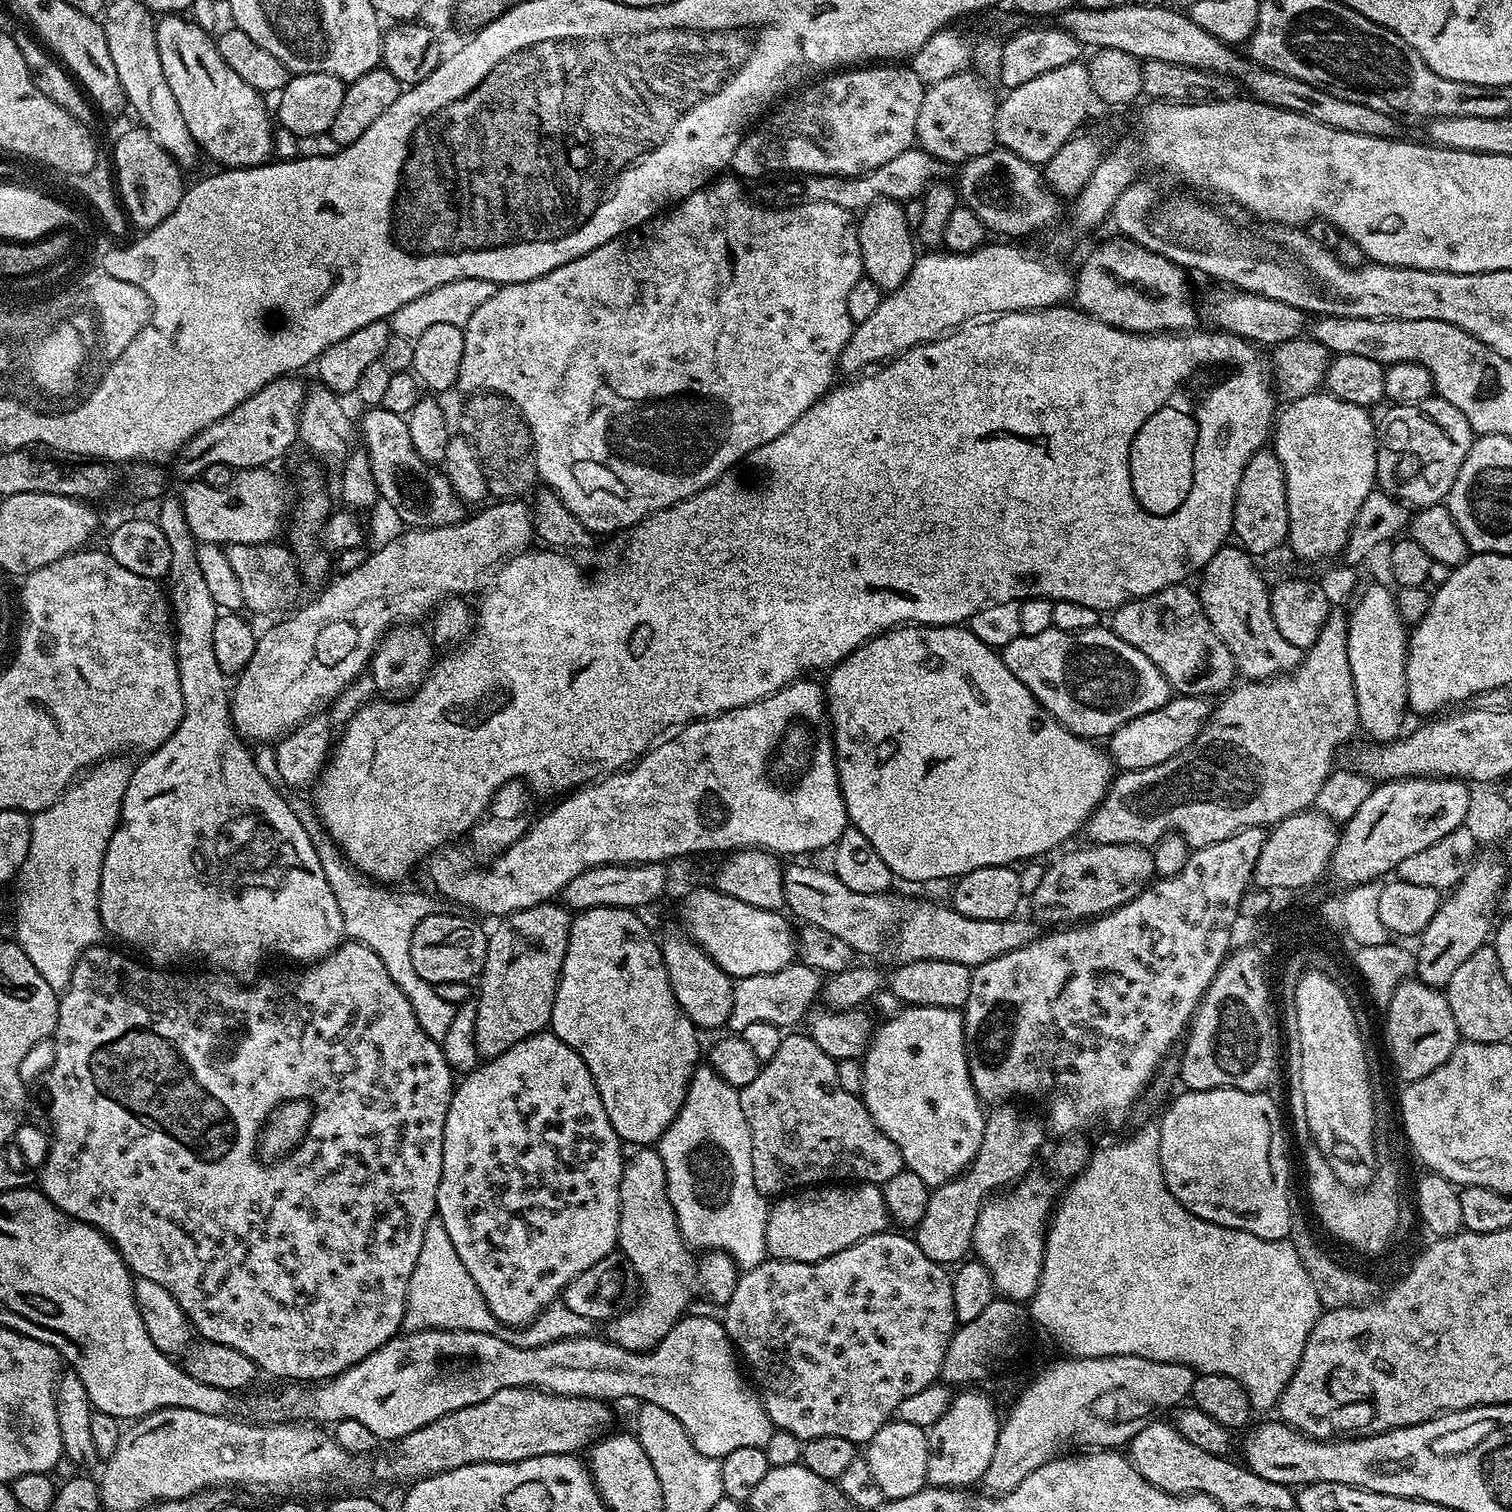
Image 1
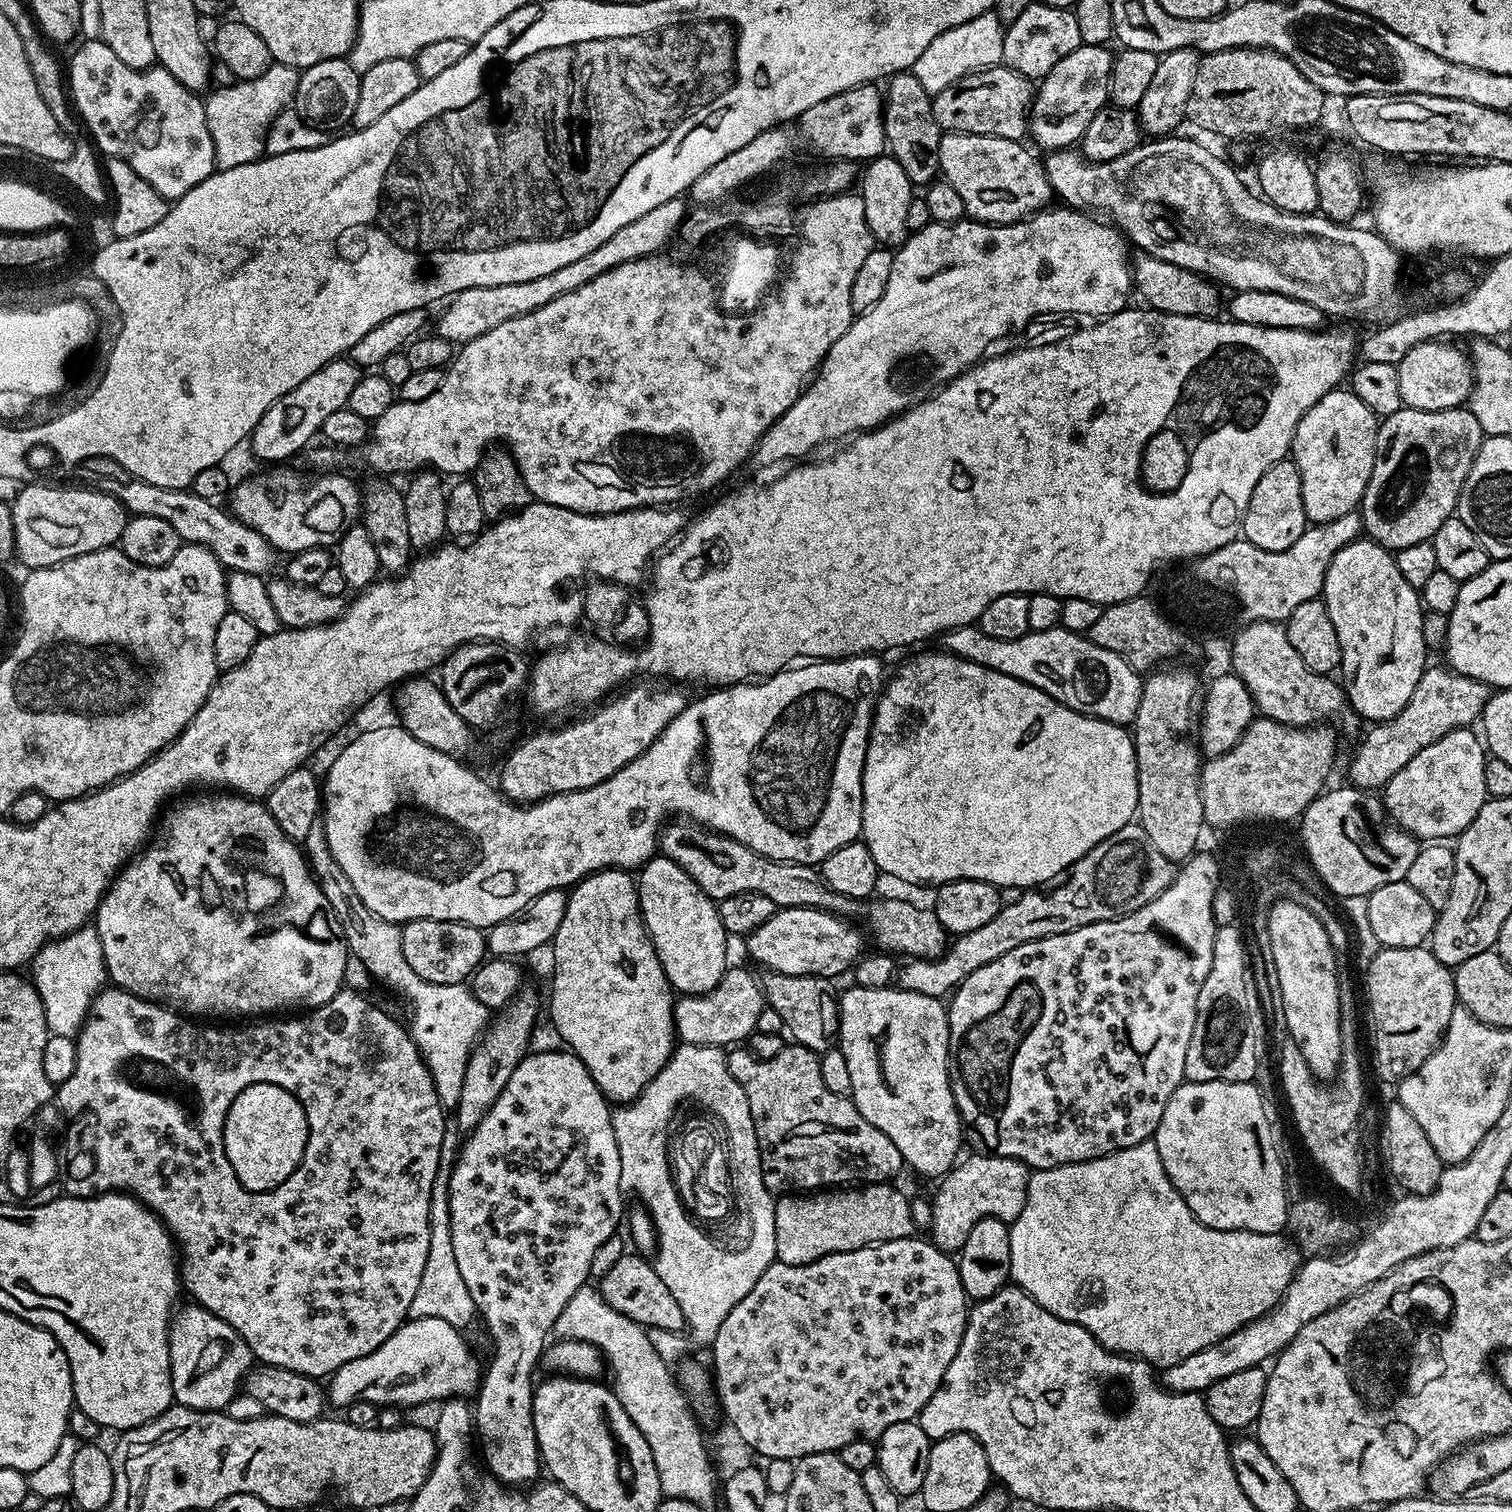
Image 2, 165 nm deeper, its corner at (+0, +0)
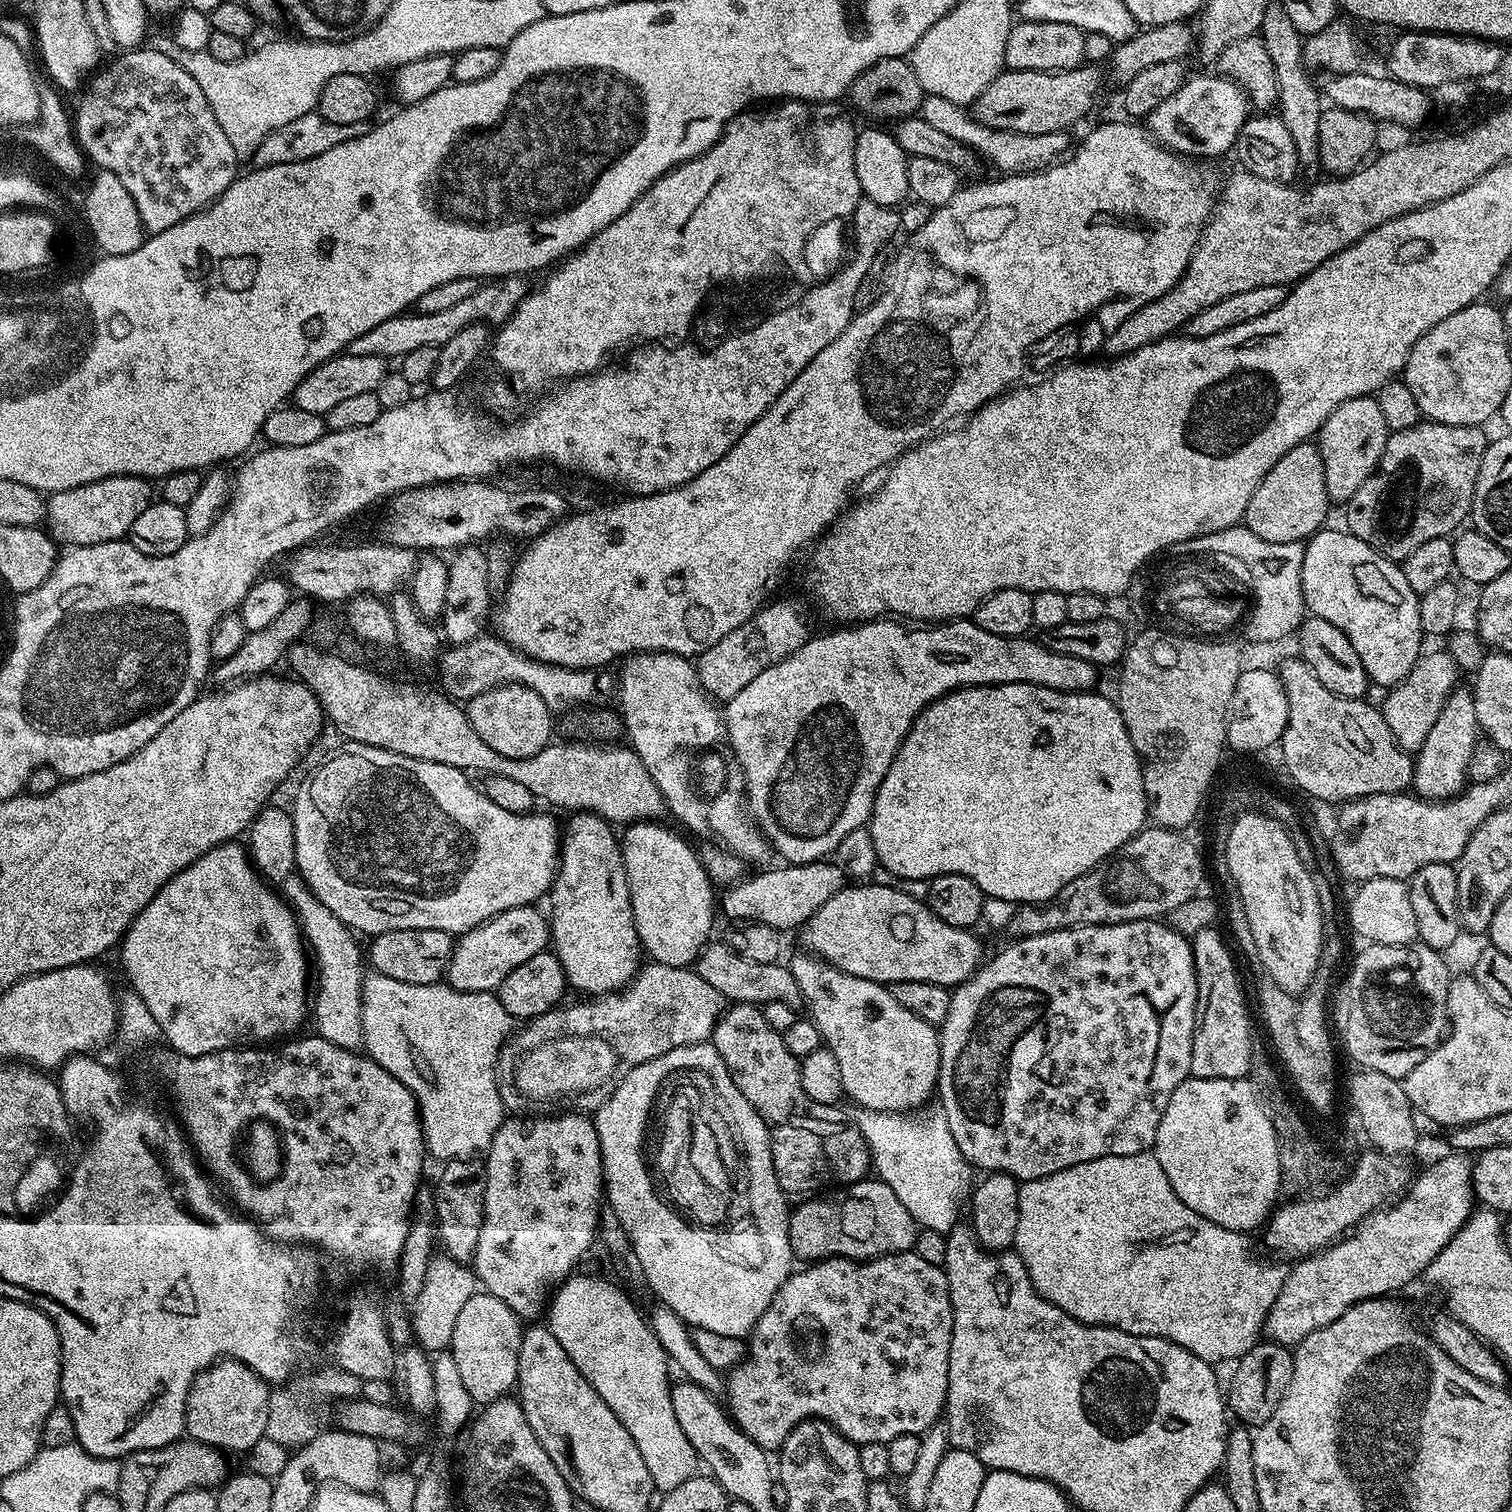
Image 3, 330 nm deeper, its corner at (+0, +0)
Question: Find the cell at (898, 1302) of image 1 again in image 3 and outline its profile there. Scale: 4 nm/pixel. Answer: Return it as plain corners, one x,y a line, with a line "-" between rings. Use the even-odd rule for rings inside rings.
913,1250
895,1252
889,1256
874,1256
871,1260
846,1260
843,1258
825,1258
804,1269
793,1271
787,1282
774,1294
770,1306
758,1318
746,1340
746,1355
741,1364
731,1369
726,1376
728,1402
726,1411
736,1424
759,1448
778,1450
786,1438
803,1420
824,1420
838,1434
842,1434
853,1444
878,1442
888,1444
902,1434
920,1436
941,1419
944,1411
944,1399
948,1393
948,1371
950,1370
950,1338
952,1337
952,1303
948,1279
943,1267
931,1265
920,1258

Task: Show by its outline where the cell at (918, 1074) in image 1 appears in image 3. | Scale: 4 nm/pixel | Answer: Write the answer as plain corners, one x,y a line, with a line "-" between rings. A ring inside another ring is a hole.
799,955
790,961
794,982
798,982
803,1007
808,1007
807,1015
818,1026
821,1041
832,1051
834,1058
838,1058
845,1097
860,1104
856,1106
866,1112
912,1114
923,1109
920,1107
931,1096
933,1099
940,1078
940,1038
934,1025
922,1022
918,1014
910,1014
910,1010
899,1004
885,985
846,974
818,956

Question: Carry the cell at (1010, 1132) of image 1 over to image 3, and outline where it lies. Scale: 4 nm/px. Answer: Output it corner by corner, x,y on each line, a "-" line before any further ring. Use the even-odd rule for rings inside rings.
865,1178
859,1180
856,1184
849,1184
841,1187
839,1190
829,1191
821,1200
812,1200
816,1198
804,1198
800,1205
791,1209
788,1217
788,1233
790,1234
790,1246
792,1247
793,1257
804,1259
804,1262
819,1262
825,1258
843,1258
846,1260
871,1260
874,1256
889,1256
895,1252
910,1252
914,1248
914,1221
910,1210
906,1210
906,1206
902,1206
902,1202
898,1202
898,1194
894,1194
894,1190
890,1190
890,1186
883,1184
878,1178

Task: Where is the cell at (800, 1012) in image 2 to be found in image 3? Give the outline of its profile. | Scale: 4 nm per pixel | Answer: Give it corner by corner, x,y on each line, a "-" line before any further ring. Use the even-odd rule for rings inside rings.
709,942
705,944
700,957
696,960
694,970
718,994
722,994
725,1001
732,1004
754,1004
762,1006
766,1002
786,1002
786,1006
799,1009
802,1001
798,982
794,982
794,974
791,967
777,962
767,964
766,962
750,962
750,958
742,958
740,952
733,952
731,943
715,944

